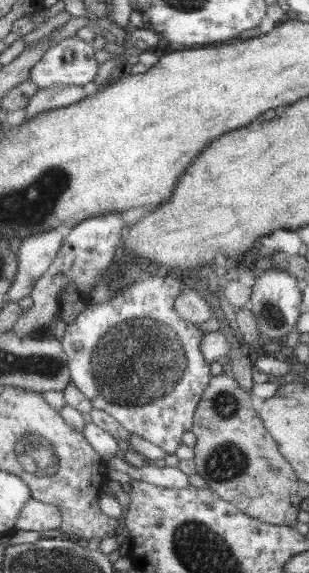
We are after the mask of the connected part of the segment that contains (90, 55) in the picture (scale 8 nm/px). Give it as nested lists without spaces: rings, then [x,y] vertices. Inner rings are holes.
[[[77,36],[50,46],[30,67],[28,77],[37,88],[54,85],[84,86],[98,71],[98,51]],[[80,65],[84,65],[80,69]]]

